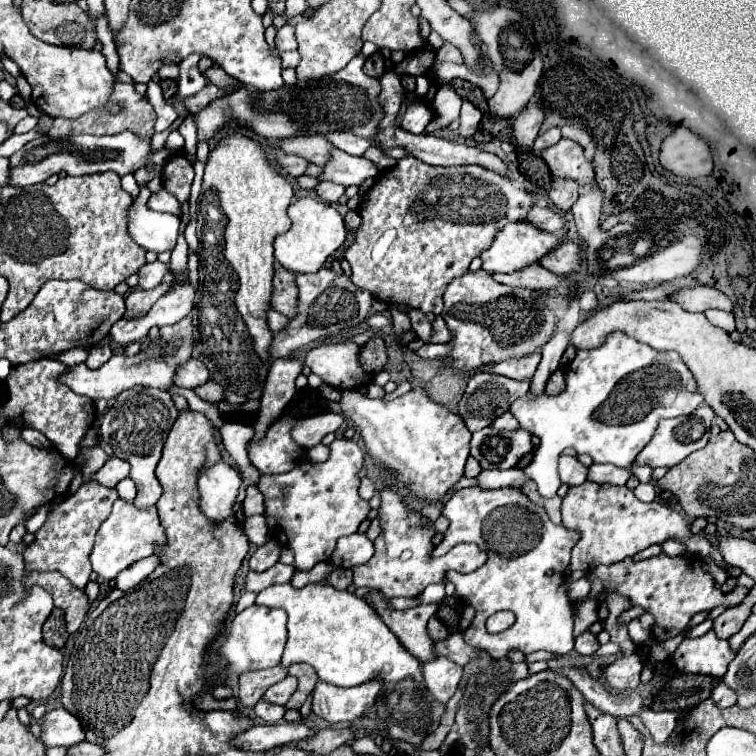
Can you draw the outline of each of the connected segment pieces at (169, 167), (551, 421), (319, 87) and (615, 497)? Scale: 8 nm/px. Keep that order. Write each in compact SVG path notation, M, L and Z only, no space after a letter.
M181 153L171 155L169 161L163 165L163 173L161 173L163 187L165 187L171 195L175 195L181 205L189 201L193 177L195 177L193 165L191 165L189 159L183 157Z
M613 331L603 345L577 351L561 393L539 393L537 397L525 393L511 403L509 411L521 421L521 427L541 439L533 461L523 471L537 483L539 495L551 499L559 489L557 457L565 447L589 455L593 463L631 467L637 453L651 441L661 419L689 415L701 403L697 383L677 353L659 353L625 333Z
M355 55L347 67L337 71L331 77L319 79L319 81L307 81L305 85L283 85L281 89L263 91L253 101L249 95L249 89L239 89L231 95L225 95L223 99L211 101L205 109L201 109L195 115L195 125L199 131L199 139L211 139L221 129L221 125L227 123L229 113L237 117L239 123L251 127L257 135L283 141L289 137L305 135L309 129L315 131L321 123L327 125L331 131L349 131L357 137L375 137L379 131L379 123L385 115L385 109L379 101L381 83L379 79L373 79L363 73L365 55Z
M585 481L579 487L571 487L561 505L563 525L579 533L579 541L573 547L571 569L595 569L597 565L611 565L625 557L633 557L637 551L647 549L655 543L665 543L667 539L707 539L705 531L693 533L691 523L675 509L659 501L643 503L627 487L599 485Z

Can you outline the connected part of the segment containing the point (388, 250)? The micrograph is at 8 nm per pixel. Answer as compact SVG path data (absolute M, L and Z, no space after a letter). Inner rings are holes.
M403 157L389 173L379 173L373 189L361 197L359 215L363 217L363 223L355 235L355 243L345 251L345 259L351 265L351 279L357 287L371 291L375 299L385 305L407 303L423 313L441 315L443 293L449 281L465 273L465 267L493 245L495 235L507 223L527 221L531 207L533 195L529 191L513 187L511 179L479 165L435 167L417 157Z

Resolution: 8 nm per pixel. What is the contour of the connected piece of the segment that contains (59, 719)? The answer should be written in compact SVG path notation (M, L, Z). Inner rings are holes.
M59 707L43 717L41 741L47 747L71 747L85 741L85 727L75 715Z

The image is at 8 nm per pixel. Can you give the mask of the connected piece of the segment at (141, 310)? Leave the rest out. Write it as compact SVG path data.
M169 273L169 277L165 277L165 285L159 285L157 289L151 289L151 291L143 291L143 289L133 289L127 297L125 297L125 305L127 305L127 311L125 311L125 317L133 319L133 317L143 317L153 305L155 301L169 291L169 285L171 285L173 277Z

